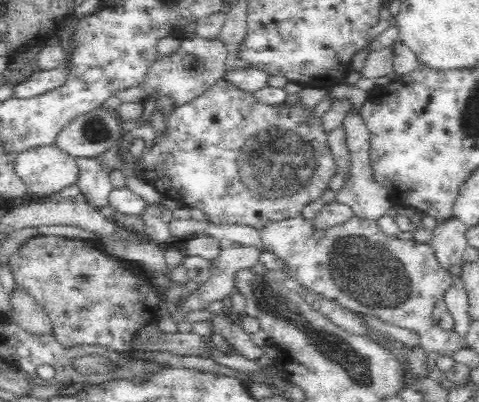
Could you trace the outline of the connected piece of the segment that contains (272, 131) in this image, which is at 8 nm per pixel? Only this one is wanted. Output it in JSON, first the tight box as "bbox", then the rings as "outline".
{"bbox":[128,78,338,231],"outline":[[[222,78],[198,96],[176,108],[166,122],[165,133],[156,136],[140,160],[128,154],[134,176],[150,182],[158,192],[182,206],[202,210],[210,225],[244,225],[260,231],[269,223],[297,218],[304,206],[320,199],[330,180],[338,175],[338,165],[328,147],[322,117],[313,108],[297,102],[272,106],[257,101],[251,92],[240,90]]]}

